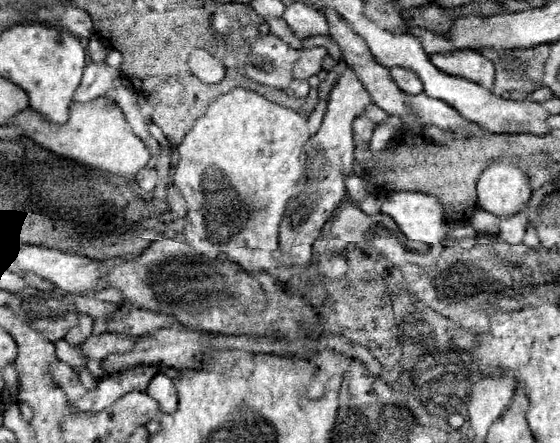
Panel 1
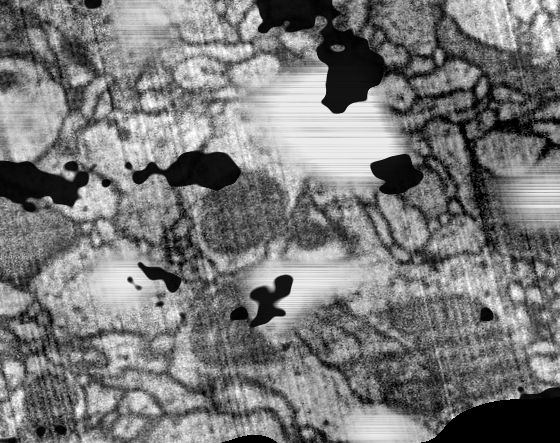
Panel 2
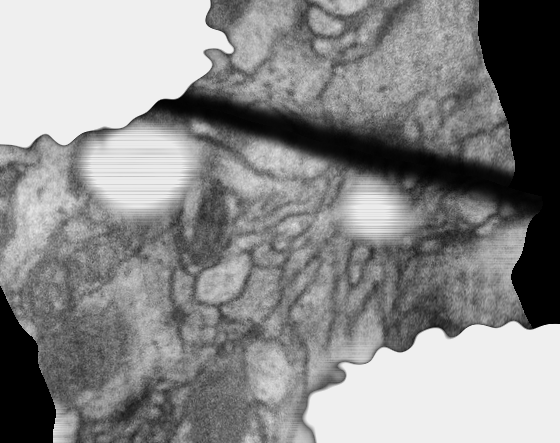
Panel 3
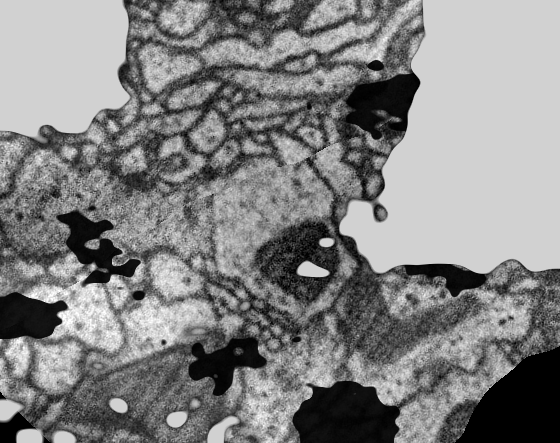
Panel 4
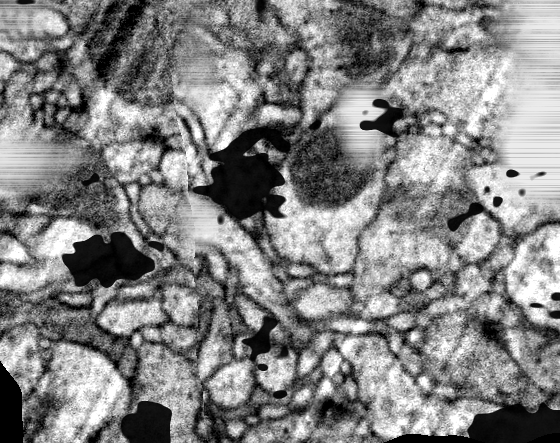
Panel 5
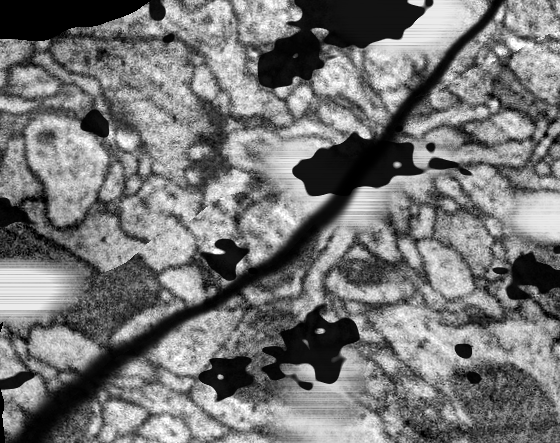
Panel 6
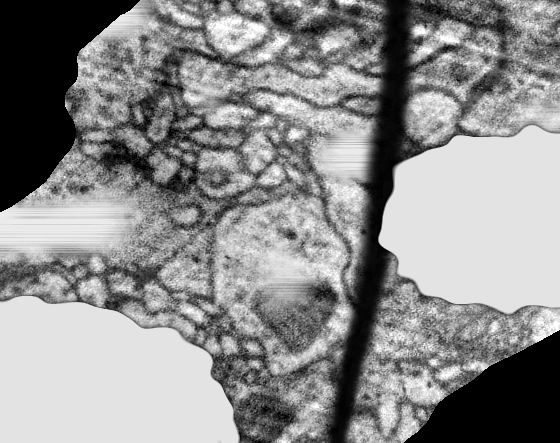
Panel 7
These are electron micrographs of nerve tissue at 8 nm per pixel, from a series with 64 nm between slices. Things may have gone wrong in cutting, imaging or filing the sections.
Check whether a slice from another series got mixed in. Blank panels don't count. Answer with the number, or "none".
none

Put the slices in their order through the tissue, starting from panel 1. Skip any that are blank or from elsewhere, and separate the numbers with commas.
1, 7, 4, 3, 6, 2, 5

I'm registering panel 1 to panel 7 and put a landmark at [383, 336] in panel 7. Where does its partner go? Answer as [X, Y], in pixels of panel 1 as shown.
[361, 327]

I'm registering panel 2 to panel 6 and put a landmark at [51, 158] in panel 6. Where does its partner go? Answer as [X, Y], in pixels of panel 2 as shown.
[11, 100]

